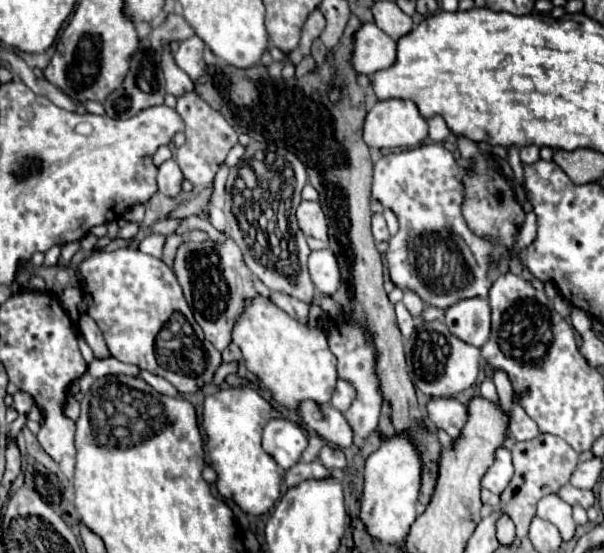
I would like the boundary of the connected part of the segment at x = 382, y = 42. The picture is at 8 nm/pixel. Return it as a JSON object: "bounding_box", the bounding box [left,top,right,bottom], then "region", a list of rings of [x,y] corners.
{"bounding_box":[352,23,396,77],"region":[[[364,23],[354,35],[354,53],[352,53],[354,69],[358,73],[364,73],[370,77],[380,69],[392,67],[394,61],[396,61],[396,41],[392,37],[388,37],[382,29],[378,29],[376,23]]]}

